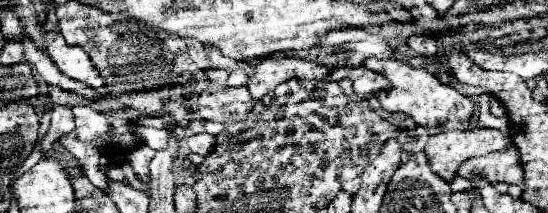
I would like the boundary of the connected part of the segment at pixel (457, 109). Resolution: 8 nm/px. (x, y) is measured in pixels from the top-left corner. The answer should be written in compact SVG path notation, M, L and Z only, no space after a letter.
M365 59L363 67L383 75L389 81L389 89L383 89L377 93L379 103L383 105L385 111L393 111L393 113L407 113L411 115L419 125L429 125L435 127L439 121L443 121L445 129L471 129L469 119L475 111L475 103L461 95L459 91L455 91L449 85L443 85L435 75L423 71L423 69L413 69L407 63L395 61L395 59L385 59L385 65L379 59Z

